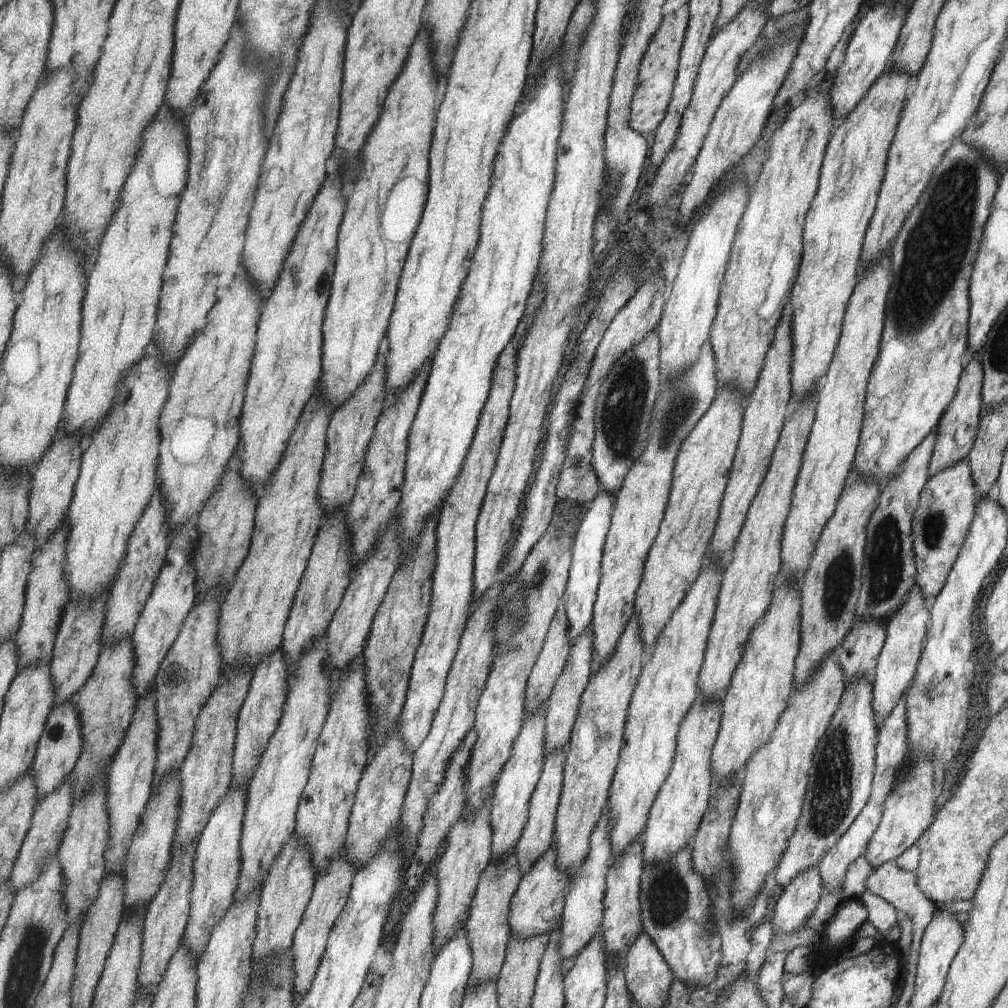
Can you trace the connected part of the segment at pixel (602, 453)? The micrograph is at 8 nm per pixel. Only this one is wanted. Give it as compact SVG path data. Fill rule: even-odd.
M651 331L641 344L622 355L601 387L596 402L594 466L600 487L610 495L617 496L628 472L646 451L650 424L662 390L660 354L660 334Z

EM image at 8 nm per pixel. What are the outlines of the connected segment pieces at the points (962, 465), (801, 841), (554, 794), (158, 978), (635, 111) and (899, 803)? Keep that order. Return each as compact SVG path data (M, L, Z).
M965 458L929 477L919 493L918 505L910 524L912 528L910 537L916 568L914 584L919 587L925 602L941 590L947 573L957 558L975 512L977 500L974 492Z
M854 679L853 683L847 683L828 727L817 742L797 824L776 864L774 879L783 888L801 871L817 866L869 798L876 745L876 728L870 706L871 689L869 679Z
M561 750L547 755L547 758L544 760L545 766L530 802L528 824L524 828L524 833L515 848L520 869L523 871L523 877L530 871L530 868L533 868L533 865L540 857L552 848L555 823L564 785L564 768L567 757L567 751Z
M192 843L174 855L167 878L158 895L150 902L144 916L144 946L138 986L139 998L155 996L155 990L164 979L172 956L177 952L188 928L192 908L192 886L195 878L193 865L197 843Z
M689 5L683 6L675 14L664 15L660 29L652 38L647 53L644 54L643 61L641 61L639 84L632 100L631 126L644 136L649 132L656 132L668 113L676 88L676 78L680 68L679 54L681 54L681 49L684 48L683 40L685 40L688 32L689 17Z
M909 755L900 764L892 789L885 797L881 820L862 854L872 869L876 869L881 863L894 861L916 842L933 820L936 794L933 791L933 768L930 761L913 761Z

